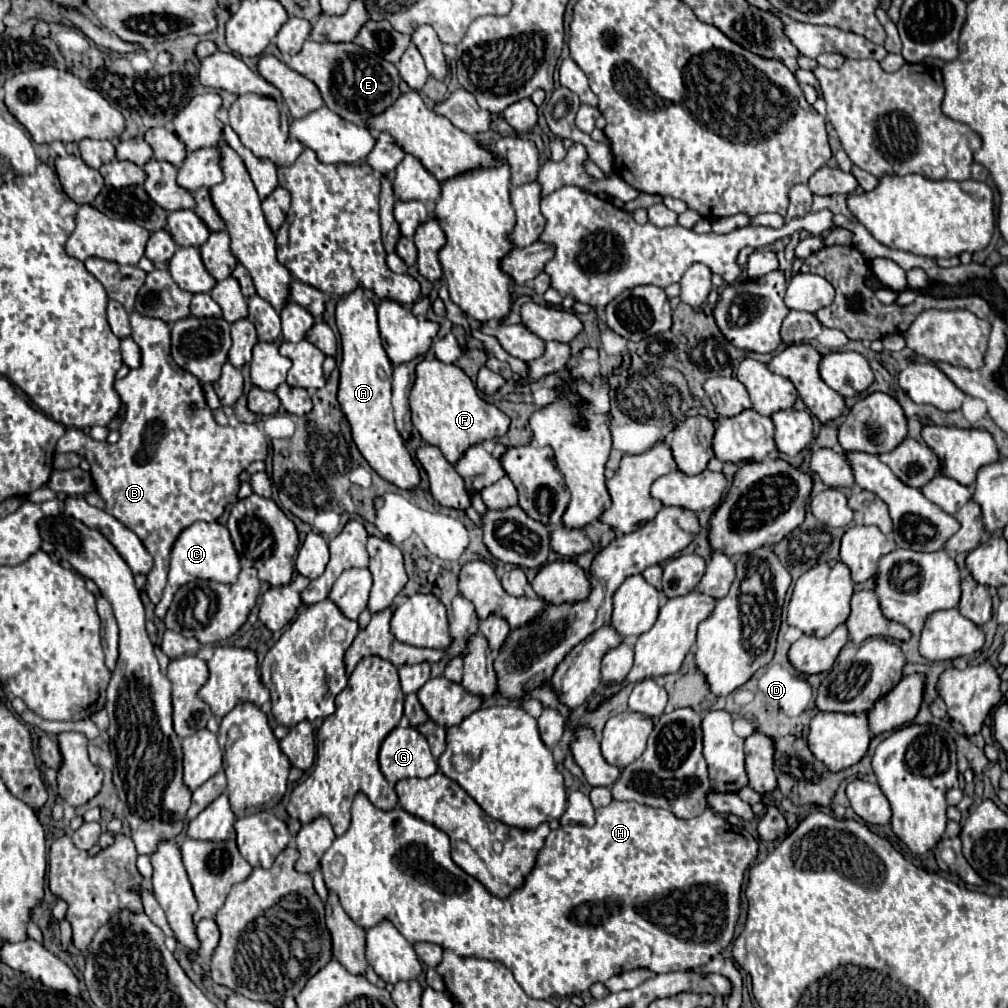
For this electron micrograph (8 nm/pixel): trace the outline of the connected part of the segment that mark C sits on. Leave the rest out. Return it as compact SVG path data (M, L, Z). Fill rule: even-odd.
M195 522L189 528L185 528L171 550L171 570L169 570L169 580L165 586L165 594L161 598L161 602L155 606L155 616L157 618L165 618L167 608L175 596L175 592L191 580L213 580L213 582L223 582L223 584L233 584L237 582L237 574L239 574L241 566L239 566L239 556L233 548L229 530L219 524L207 524L207 522Z

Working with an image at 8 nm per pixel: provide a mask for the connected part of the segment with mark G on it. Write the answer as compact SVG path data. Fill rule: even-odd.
M409 724L389 732L379 750L379 764L389 784L403 778L427 778L439 770L425 736Z

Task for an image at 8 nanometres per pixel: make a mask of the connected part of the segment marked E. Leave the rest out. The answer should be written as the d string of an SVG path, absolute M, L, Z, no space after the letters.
M307 40L303 50L287 62L287 66L301 76L309 78L321 92L325 106L339 114L343 120L357 126L367 126L369 118L385 112L397 98L399 90L399 70L385 58L365 50L355 42L313 42Z

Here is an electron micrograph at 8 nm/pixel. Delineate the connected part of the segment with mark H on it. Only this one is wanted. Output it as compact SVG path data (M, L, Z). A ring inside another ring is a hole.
M357 794L353 800L353 806L351 806L351 826L343 836L335 838L333 846L321 856L321 872L323 872L327 890L331 890L339 898L347 916L363 930L369 930L371 926L377 926L383 920L387 920L405 936L405 940L409 944L431 942L431 944L439 944L441 948L453 950L461 958L473 956L473 958L485 958L485 960L499 960L503 966L507 966L513 972L517 984L531 998L541 998L541 1000L547 1000L549 996L569 998L573 994L587 992L593 982L605 982L615 974L623 974L623 972L629 972L635 968L649 968L657 974L685 972L695 966L707 964L713 956L717 956L723 948L727 948L731 944L735 924L737 924L737 918L741 912L739 896L741 896L743 872L745 872L745 868L749 868L755 862L755 858L759 854L757 840L745 828L731 828L723 820L723 816L719 816L711 808L707 808L697 818L683 820L683 818L677 818L671 810L653 808L653 806L645 806L645 804L637 804L637 802L617 802L617 800L613 800L605 808L597 808L595 818L597 818L597 822L593 828L569 824L569 826L559 826L557 830L551 830L551 834L545 838L545 848L537 856L537 866L527 876L525 884L519 890L515 890L509 898L501 900L501 898L489 894L481 882L477 882L473 876L465 874L451 860L451 856L449 856L451 844L449 844L449 836L445 832L441 832L433 824L427 824L427 822L407 814L401 806L397 806L389 812L377 810L367 800L365 794Z

